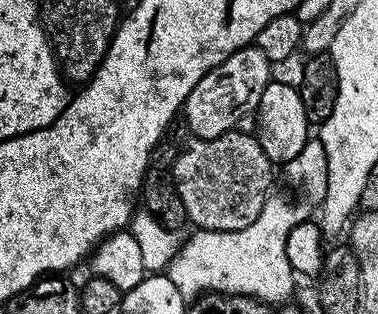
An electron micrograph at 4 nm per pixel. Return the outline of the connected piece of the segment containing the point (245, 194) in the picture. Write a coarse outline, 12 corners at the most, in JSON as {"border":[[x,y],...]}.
{"border":[[256,136],[193,137],[171,174],[196,230],[259,217],[275,172]]}

